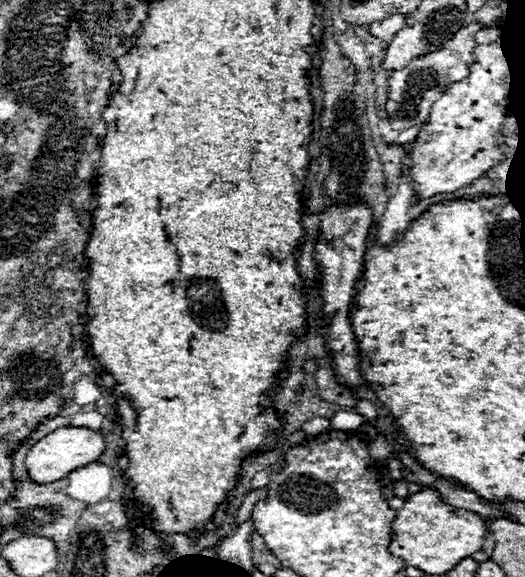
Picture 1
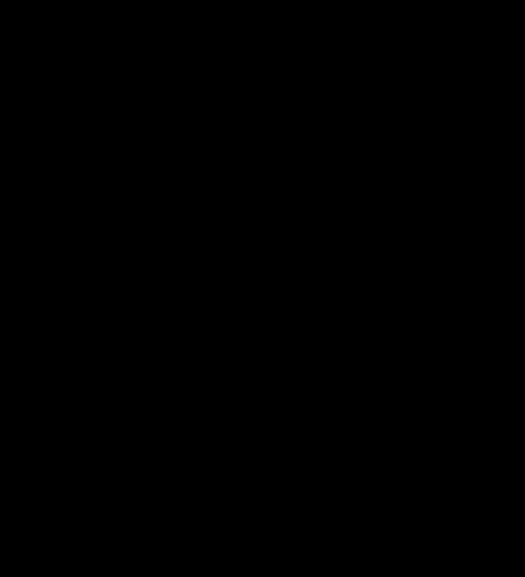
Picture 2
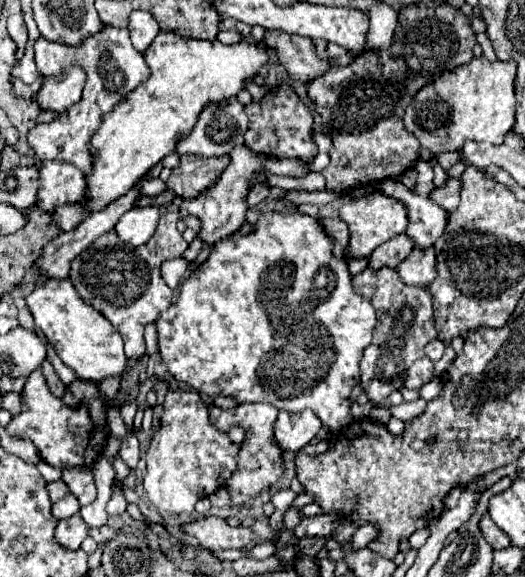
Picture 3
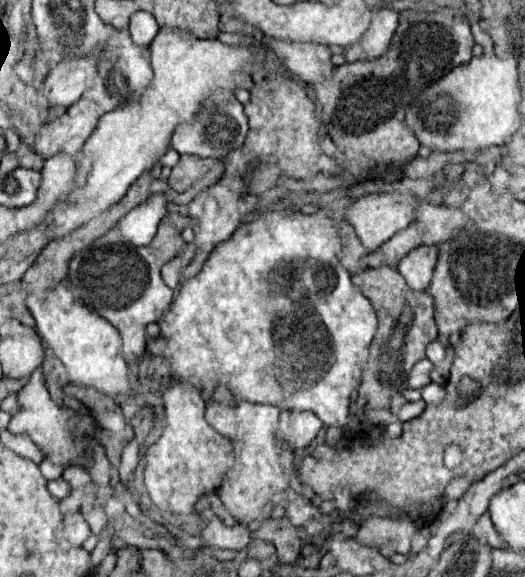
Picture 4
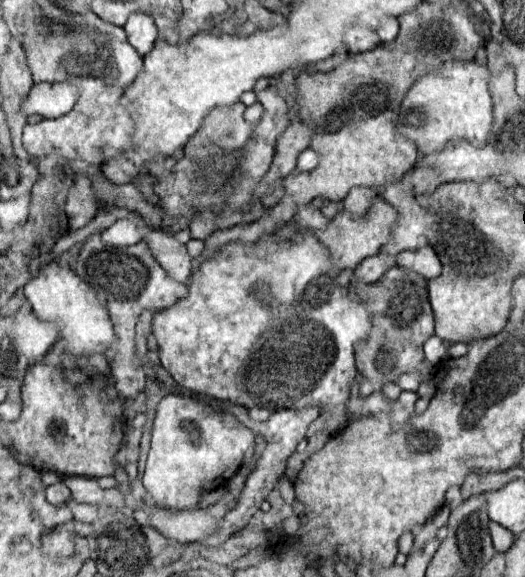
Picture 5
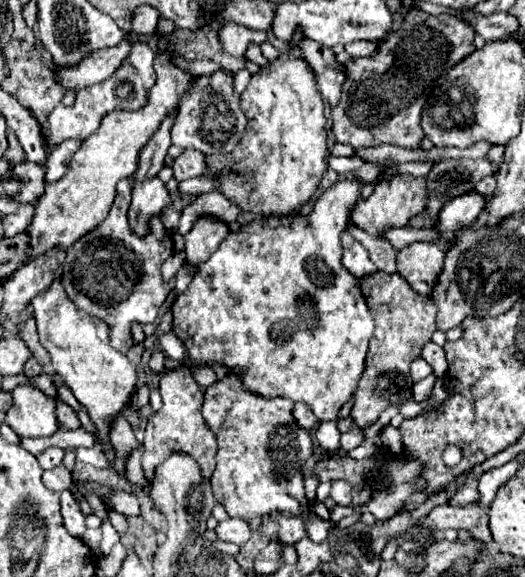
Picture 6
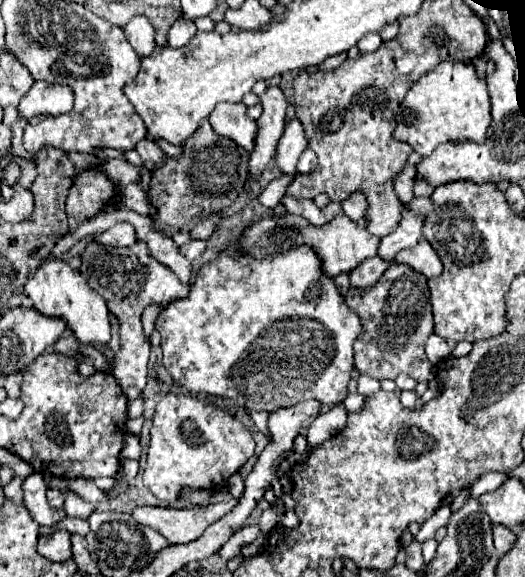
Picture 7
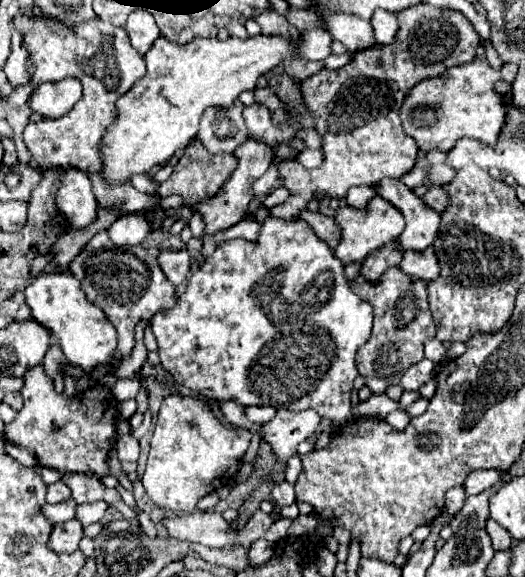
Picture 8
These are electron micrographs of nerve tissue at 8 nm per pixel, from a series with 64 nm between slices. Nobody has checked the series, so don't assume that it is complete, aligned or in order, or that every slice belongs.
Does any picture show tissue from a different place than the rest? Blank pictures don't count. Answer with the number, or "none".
1

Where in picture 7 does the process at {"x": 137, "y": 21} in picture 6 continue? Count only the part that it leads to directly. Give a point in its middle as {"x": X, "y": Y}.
{"x": 140, "y": 34}

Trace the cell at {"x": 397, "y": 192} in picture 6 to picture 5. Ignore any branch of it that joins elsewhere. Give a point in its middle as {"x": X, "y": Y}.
{"x": 349, "y": 239}

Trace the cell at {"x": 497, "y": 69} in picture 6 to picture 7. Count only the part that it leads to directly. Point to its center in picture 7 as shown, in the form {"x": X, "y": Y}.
{"x": 452, "y": 103}

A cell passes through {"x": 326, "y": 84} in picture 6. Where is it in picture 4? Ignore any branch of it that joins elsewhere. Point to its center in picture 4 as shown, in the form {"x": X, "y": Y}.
{"x": 313, "y": 63}

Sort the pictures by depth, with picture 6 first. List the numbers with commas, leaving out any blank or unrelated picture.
6, 4, 3, 8, 5, 7

